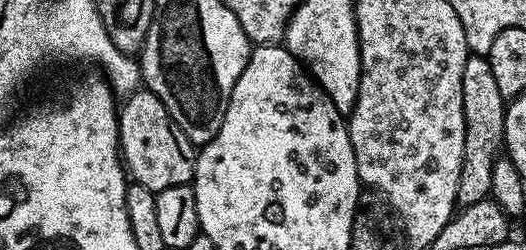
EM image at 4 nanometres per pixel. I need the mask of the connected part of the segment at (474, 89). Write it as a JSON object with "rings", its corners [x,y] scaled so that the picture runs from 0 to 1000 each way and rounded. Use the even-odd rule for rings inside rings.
{"rings":[[[894,224],[880,256],[880,672],[873,688],[871,828],[911,816],[937,772],[933,688],[956,600],[960,560],[960,432],[964,396],[952,380],[928,228]]]}

